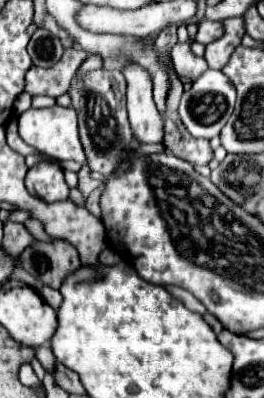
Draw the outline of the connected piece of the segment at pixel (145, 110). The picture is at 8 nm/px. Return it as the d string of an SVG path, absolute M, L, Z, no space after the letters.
M128 65L122 69L128 81L128 117L134 139L140 145L162 143L164 121L152 99L152 83L148 73L138 65Z

